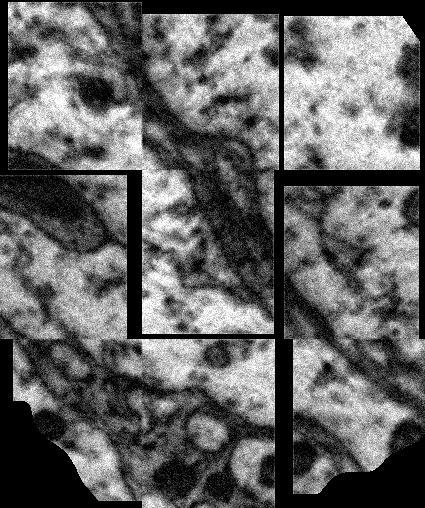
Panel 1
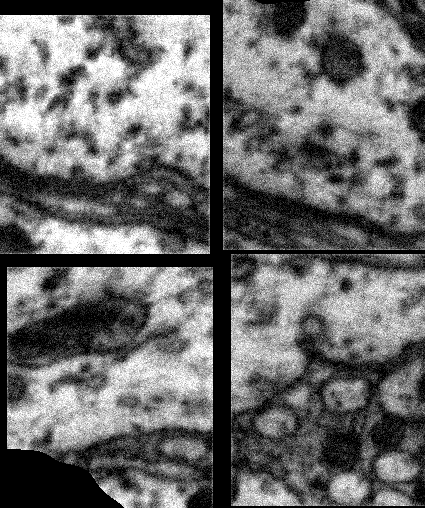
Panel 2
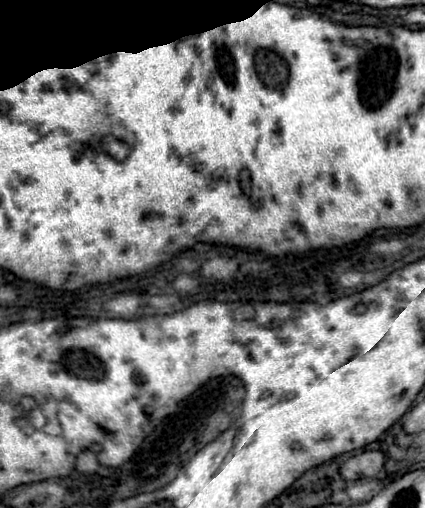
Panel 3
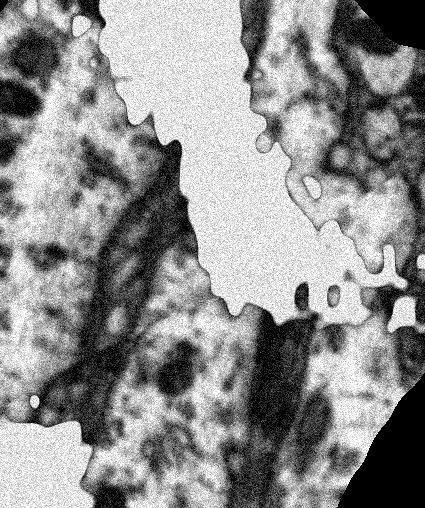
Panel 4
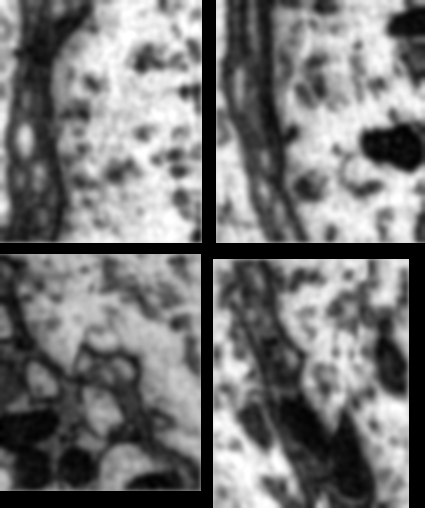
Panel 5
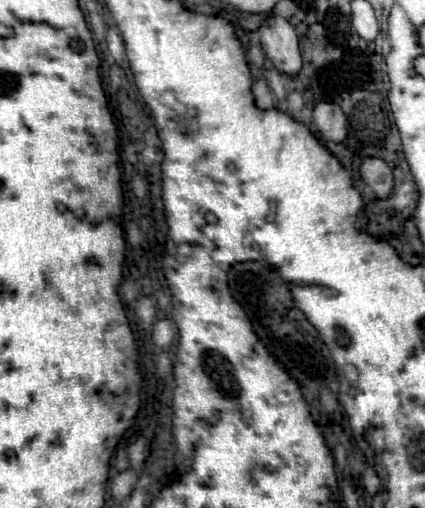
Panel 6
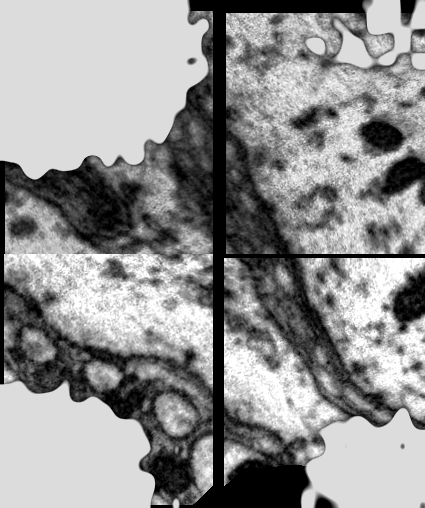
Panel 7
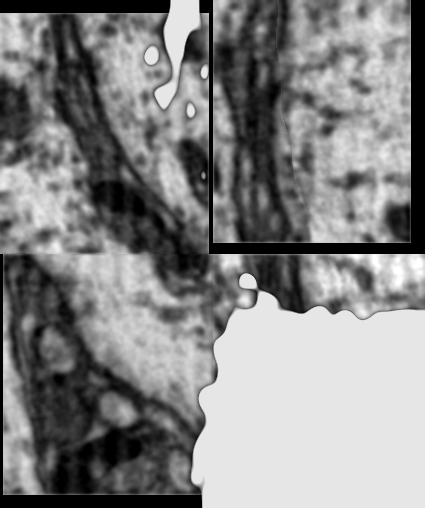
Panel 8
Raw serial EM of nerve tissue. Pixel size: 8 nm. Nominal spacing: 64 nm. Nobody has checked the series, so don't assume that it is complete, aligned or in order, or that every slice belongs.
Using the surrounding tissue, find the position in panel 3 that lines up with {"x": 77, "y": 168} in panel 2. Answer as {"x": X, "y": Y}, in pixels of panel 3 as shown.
{"x": 110, "y": 269}

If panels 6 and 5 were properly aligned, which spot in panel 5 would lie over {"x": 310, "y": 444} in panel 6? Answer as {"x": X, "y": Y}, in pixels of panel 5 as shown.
{"x": 301, "y": 330}

